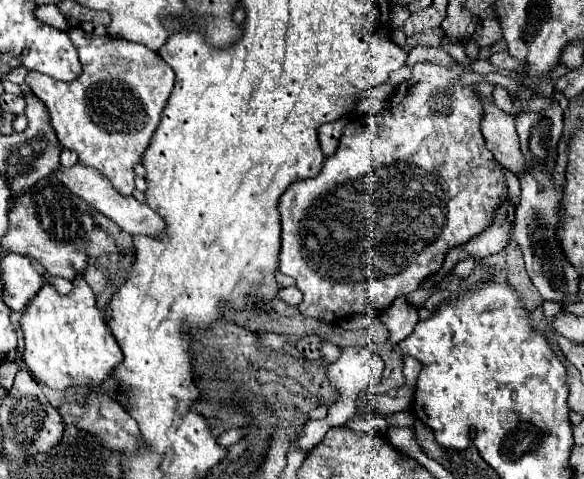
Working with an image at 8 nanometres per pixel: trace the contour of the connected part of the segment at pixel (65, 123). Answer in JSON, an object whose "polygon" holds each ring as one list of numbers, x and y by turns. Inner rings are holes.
{"polygon":[[72,27,68,35,76,43,84,73,66,83,28,71,26,83,46,103,60,143,76,151,84,165,104,173,116,191,132,195,132,165,142,161,142,153,160,123,162,109,174,87,174,71,158,53,140,43,96,37,82,27]]}

